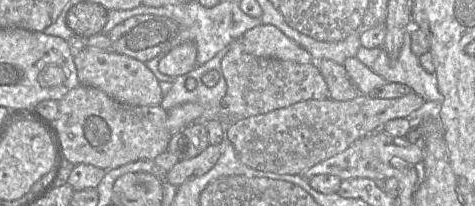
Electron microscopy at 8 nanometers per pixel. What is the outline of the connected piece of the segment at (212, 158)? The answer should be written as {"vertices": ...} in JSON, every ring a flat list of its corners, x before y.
{"vertices":[[221,144,209,145,196,157,178,161,166,173,166,180,170,184,179,187,185,182,207,173,217,163,221,154]]}

